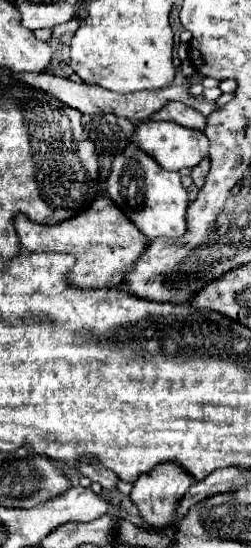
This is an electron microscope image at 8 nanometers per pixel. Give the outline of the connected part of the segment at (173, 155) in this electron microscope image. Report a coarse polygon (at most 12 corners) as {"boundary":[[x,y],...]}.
{"boundary":[[143,121],[131,141],[163,169],[193,169],[209,155],[199,129]]}

